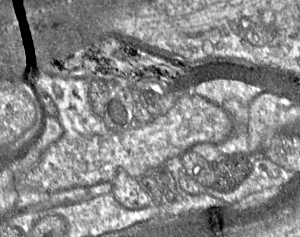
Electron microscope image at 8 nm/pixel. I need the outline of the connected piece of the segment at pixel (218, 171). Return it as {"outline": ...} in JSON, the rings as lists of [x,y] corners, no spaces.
{"outline":[[[245,154],[228,155],[212,164],[215,183],[212,188],[232,191],[249,174],[249,161]]]}

